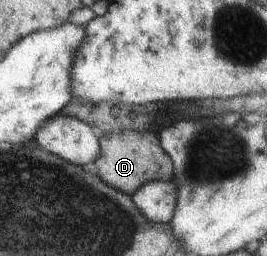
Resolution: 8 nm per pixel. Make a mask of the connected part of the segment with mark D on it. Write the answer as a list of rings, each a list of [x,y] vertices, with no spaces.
[[[118,130],[98,133],[100,154],[95,159],[97,175],[106,184],[123,193],[132,193],[151,180],[169,181],[173,178],[173,163],[170,156],[162,150],[157,131]]]

